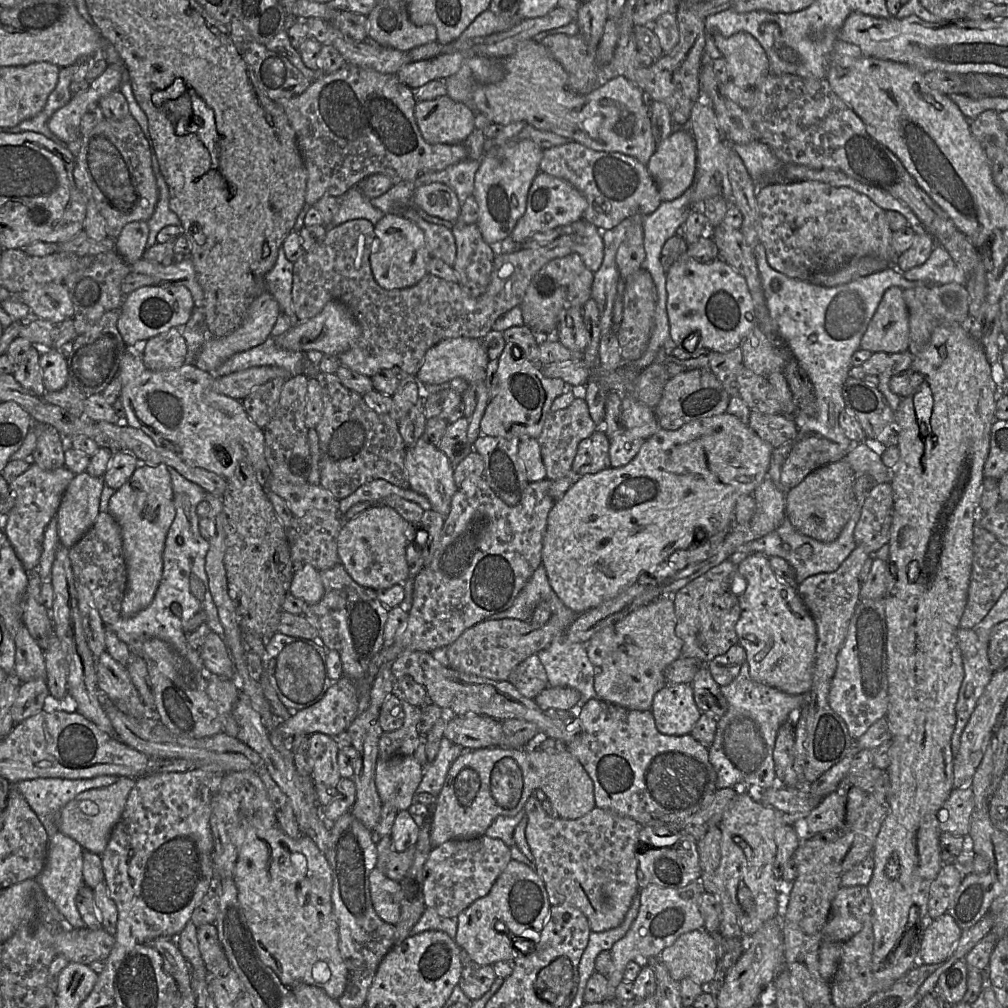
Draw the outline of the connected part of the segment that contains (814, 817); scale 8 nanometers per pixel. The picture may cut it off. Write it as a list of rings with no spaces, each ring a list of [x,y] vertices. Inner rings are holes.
[[[838,786],[805,816],[807,830],[810,833],[837,830],[841,826],[844,812],[843,787]]]

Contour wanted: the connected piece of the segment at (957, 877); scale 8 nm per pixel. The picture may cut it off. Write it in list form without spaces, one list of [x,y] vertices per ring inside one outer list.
[[[943,863],[936,879],[930,886],[927,909],[930,921],[946,913],[963,877],[952,863]]]

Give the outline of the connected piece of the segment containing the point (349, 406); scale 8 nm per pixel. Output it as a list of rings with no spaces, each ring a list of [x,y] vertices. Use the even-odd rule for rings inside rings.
[[[319,372],[316,376],[322,397],[322,415],[315,430],[320,446],[320,486],[329,491],[337,500],[346,498],[360,486],[376,479],[383,479],[402,489],[409,489],[405,468],[405,452],[398,424],[388,413],[378,414],[371,410],[358,393],[347,389],[335,374]]]

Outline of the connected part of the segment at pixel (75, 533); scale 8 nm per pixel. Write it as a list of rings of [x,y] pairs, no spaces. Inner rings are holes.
[[[87,471],[74,476],[68,485],[55,519],[59,542],[71,549],[92,527],[99,511],[104,479],[92,477]]]

